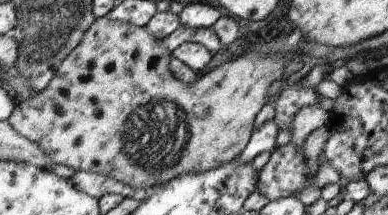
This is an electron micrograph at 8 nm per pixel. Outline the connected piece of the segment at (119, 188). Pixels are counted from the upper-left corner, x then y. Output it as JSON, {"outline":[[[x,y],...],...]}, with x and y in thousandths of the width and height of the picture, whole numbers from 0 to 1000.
{"outline":[[[196,795],[180,847],[196,874],[209,879],[216,902],[232,907],[245,926],[265,916],[271,902],[307,902],[317,916],[343,912],[345,879],[327,856],[294,837],[286,819],[265,809]]]}

